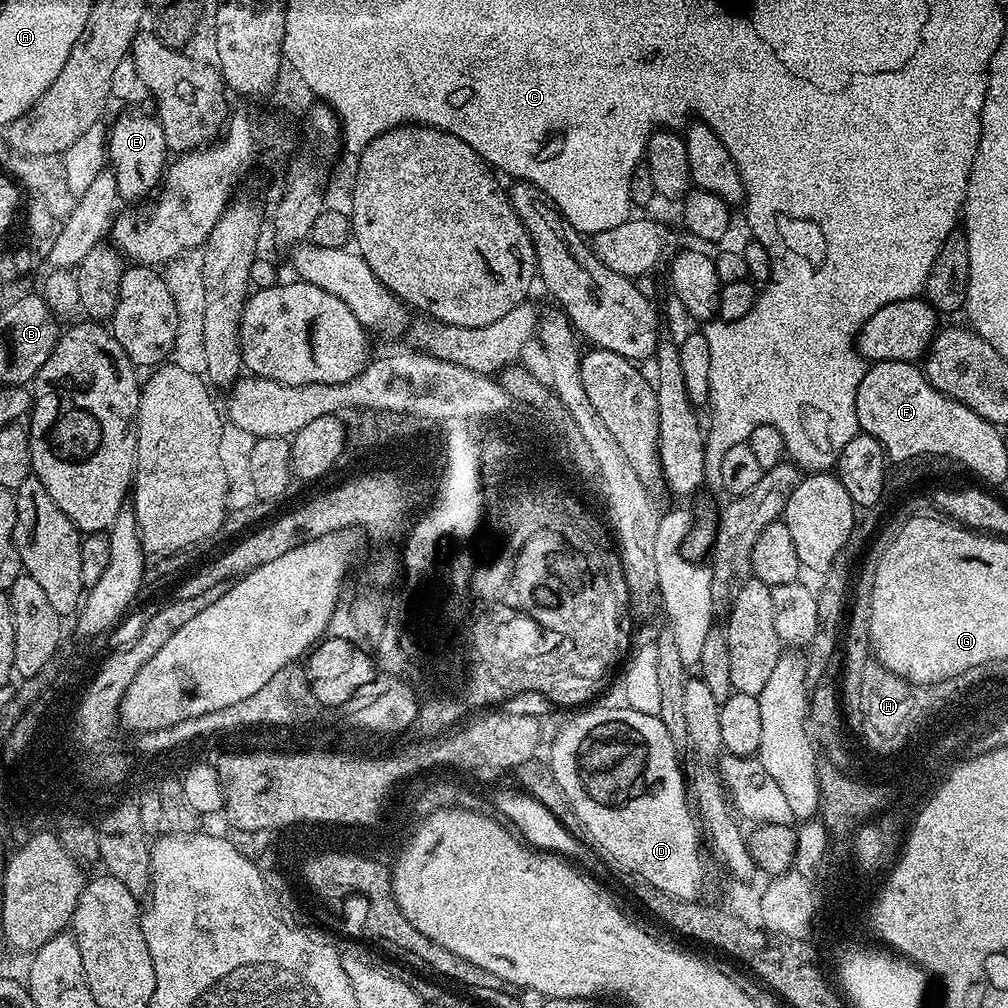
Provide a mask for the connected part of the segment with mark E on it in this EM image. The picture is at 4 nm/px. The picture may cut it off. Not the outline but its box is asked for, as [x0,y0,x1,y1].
[107,112,170,202]

